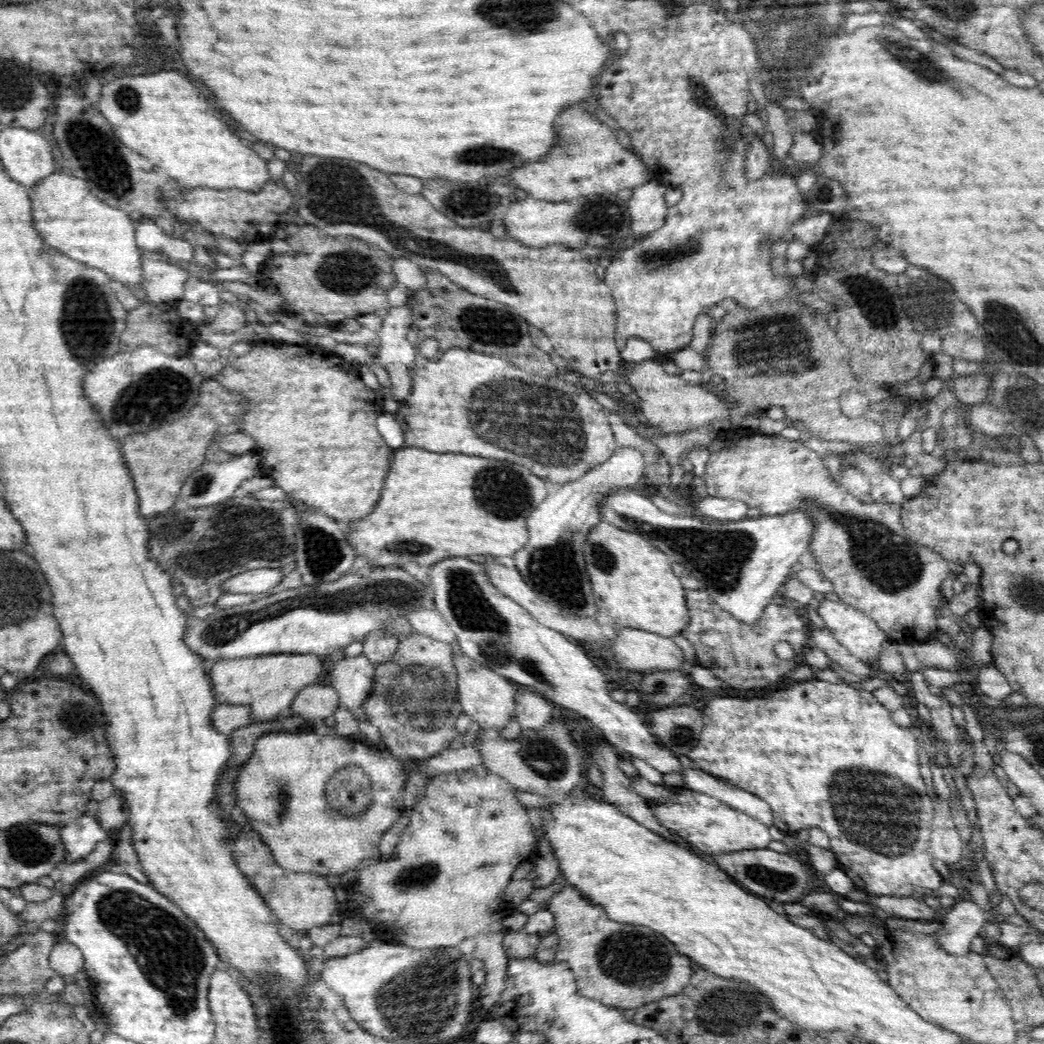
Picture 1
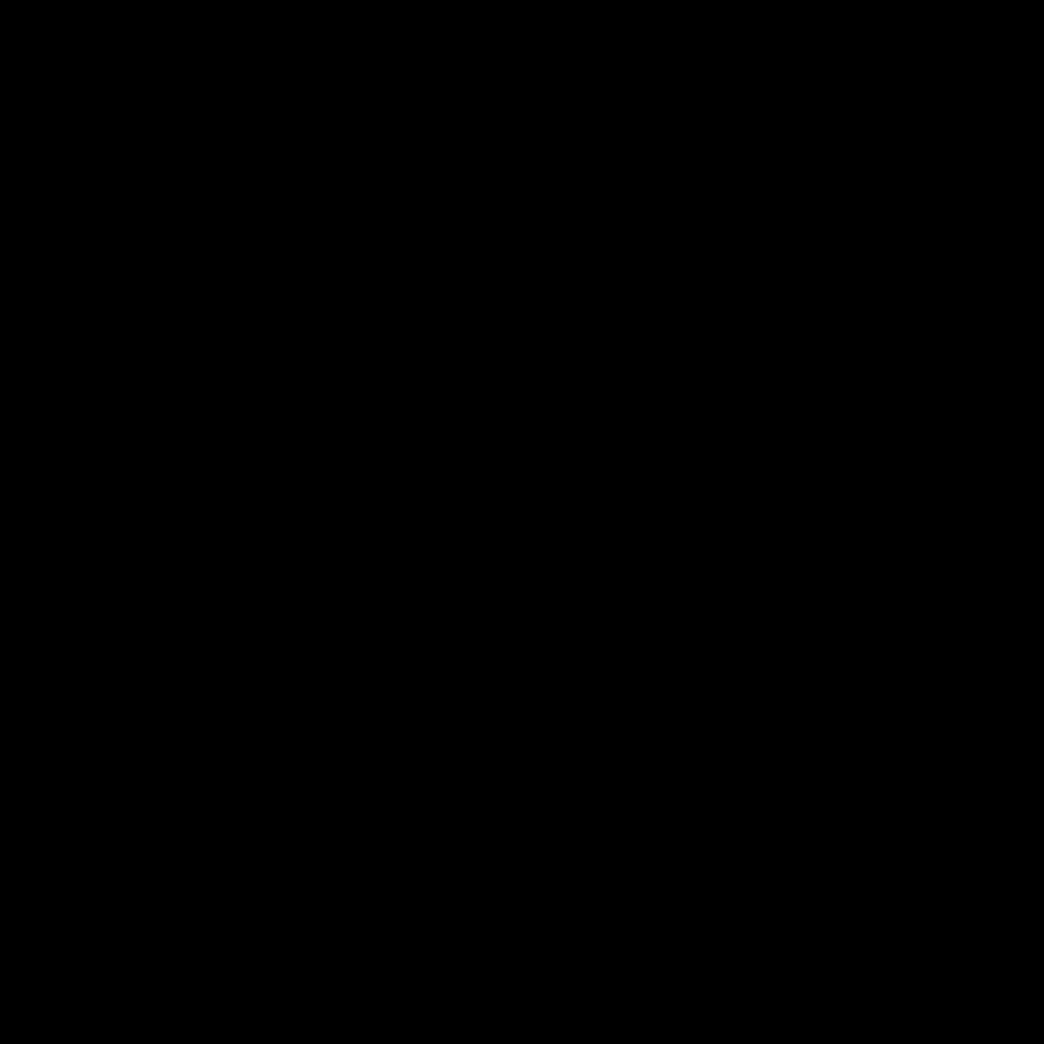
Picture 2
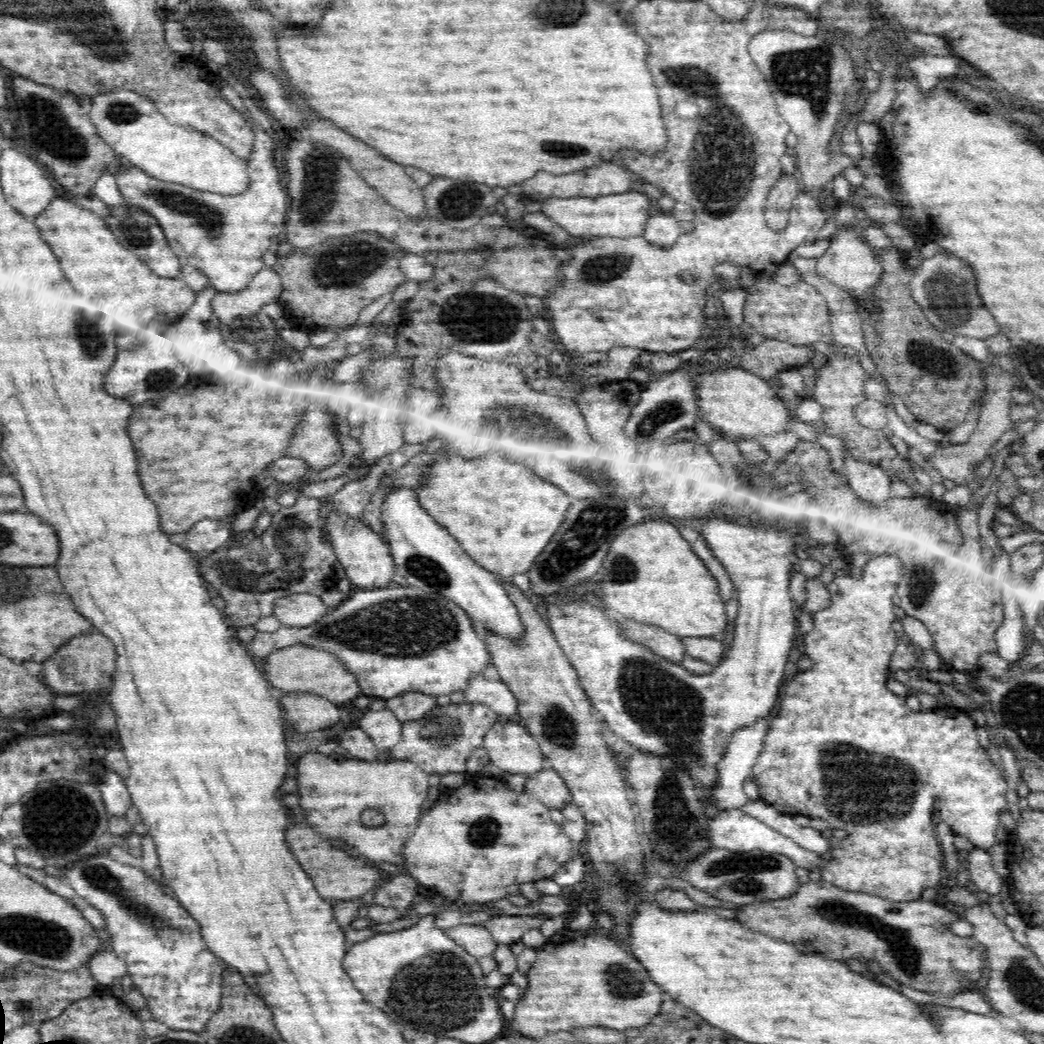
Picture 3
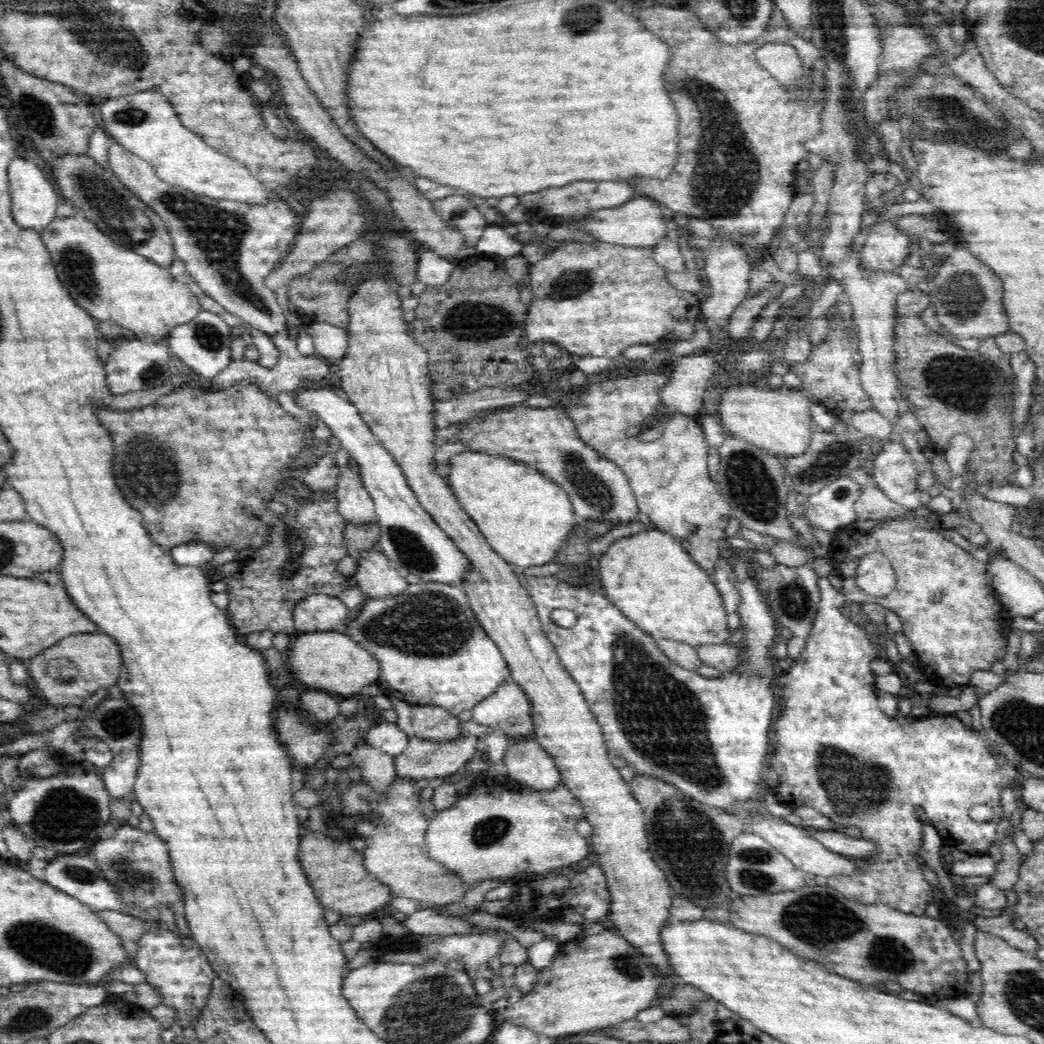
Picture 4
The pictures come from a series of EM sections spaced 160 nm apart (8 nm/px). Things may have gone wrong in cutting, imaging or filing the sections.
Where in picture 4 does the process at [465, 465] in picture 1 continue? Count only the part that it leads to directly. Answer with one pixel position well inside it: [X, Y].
[522, 516]

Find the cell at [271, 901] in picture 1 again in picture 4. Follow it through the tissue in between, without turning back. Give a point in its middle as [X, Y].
[337, 877]

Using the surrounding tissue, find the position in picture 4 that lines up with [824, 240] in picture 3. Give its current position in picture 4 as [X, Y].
[823, 243]

